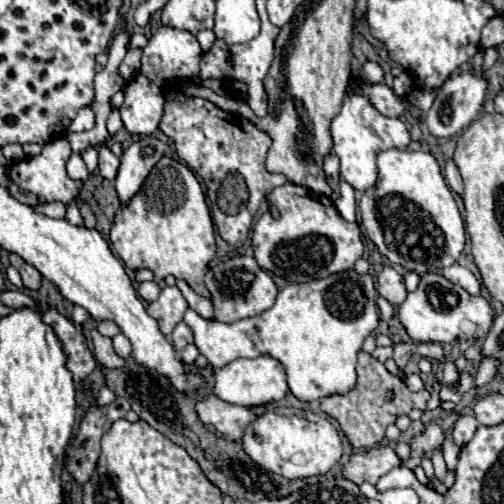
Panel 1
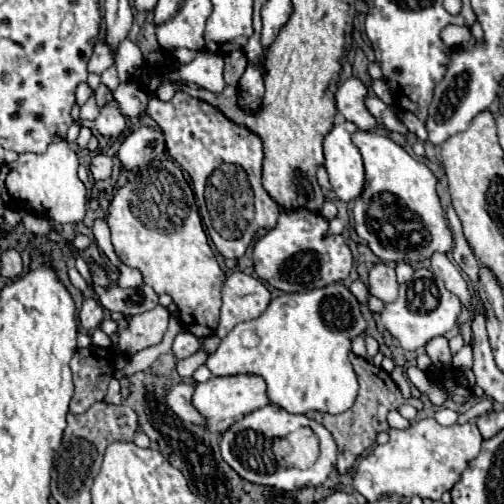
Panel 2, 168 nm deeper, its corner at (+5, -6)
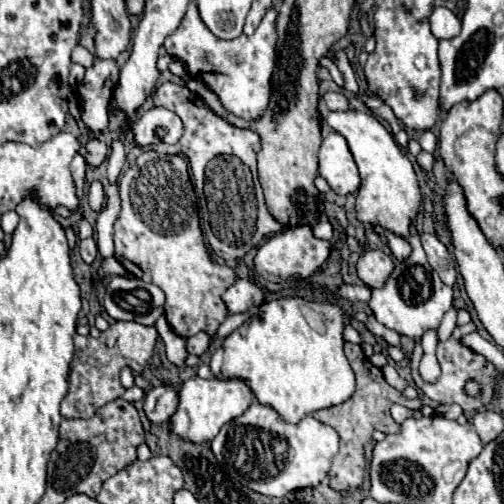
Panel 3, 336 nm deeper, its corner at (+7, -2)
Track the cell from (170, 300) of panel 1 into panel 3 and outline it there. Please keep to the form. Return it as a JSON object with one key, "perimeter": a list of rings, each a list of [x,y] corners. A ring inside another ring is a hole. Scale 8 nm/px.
{"perimeter":[[[115,322],[109,330],[101,332],[99,338],[75,334],[75,356],[71,362],[69,394],[61,404],[63,418],[91,418],[93,412],[107,402],[113,402],[123,396],[125,388],[119,382],[121,368],[129,366],[133,372],[141,372],[155,348],[157,330],[153,326],[141,326],[137,322]]]}

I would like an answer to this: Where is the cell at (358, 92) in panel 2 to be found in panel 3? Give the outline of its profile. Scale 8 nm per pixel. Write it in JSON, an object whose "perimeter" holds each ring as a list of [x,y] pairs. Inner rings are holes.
{"perimeter":[[[327,92],[323,96],[323,102],[329,110],[347,110],[349,104],[347,104],[347,98],[341,94],[341,92]]]}

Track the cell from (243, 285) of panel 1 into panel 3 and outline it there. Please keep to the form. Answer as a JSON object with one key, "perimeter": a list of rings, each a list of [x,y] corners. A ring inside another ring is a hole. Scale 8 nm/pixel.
{"perimeter":[[[237,280],[223,296],[229,314],[239,314],[239,312],[247,312],[251,306],[261,304],[265,300],[263,290],[249,280]]]}

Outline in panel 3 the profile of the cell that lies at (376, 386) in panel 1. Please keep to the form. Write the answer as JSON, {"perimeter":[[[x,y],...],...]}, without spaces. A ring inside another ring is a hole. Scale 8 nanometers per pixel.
{"perimeter":[[[345,342],[345,356],[347,356],[347,360],[349,360],[349,364],[351,364],[351,368],[355,372],[355,378],[357,378],[355,394],[343,404],[337,404],[337,406],[331,406],[331,408],[323,408],[323,410],[317,410],[313,414],[319,422],[329,424],[339,434],[339,452],[337,452],[337,456],[333,460],[331,470],[329,470],[329,486],[333,490],[337,490],[337,492],[353,492],[353,490],[357,490],[363,484],[365,466],[367,466],[363,446],[371,440],[371,434],[375,430],[391,432],[391,434],[399,432],[399,424],[391,418],[389,408],[393,404],[403,404],[403,406],[413,408],[413,410],[421,408],[421,400],[419,398],[417,400],[409,400],[399,390],[395,390],[393,386],[389,386],[385,382],[381,370],[367,360],[367,356],[363,354],[359,344]]]}

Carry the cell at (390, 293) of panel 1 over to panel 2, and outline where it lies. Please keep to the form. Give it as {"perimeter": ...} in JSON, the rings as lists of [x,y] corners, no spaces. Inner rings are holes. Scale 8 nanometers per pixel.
{"perimeter":[[[383,262],[375,264],[373,270],[369,272],[369,294],[373,294],[375,298],[387,304],[387,302],[395,302],[397,290],[399,284],[395,280],[395,266]]]}

